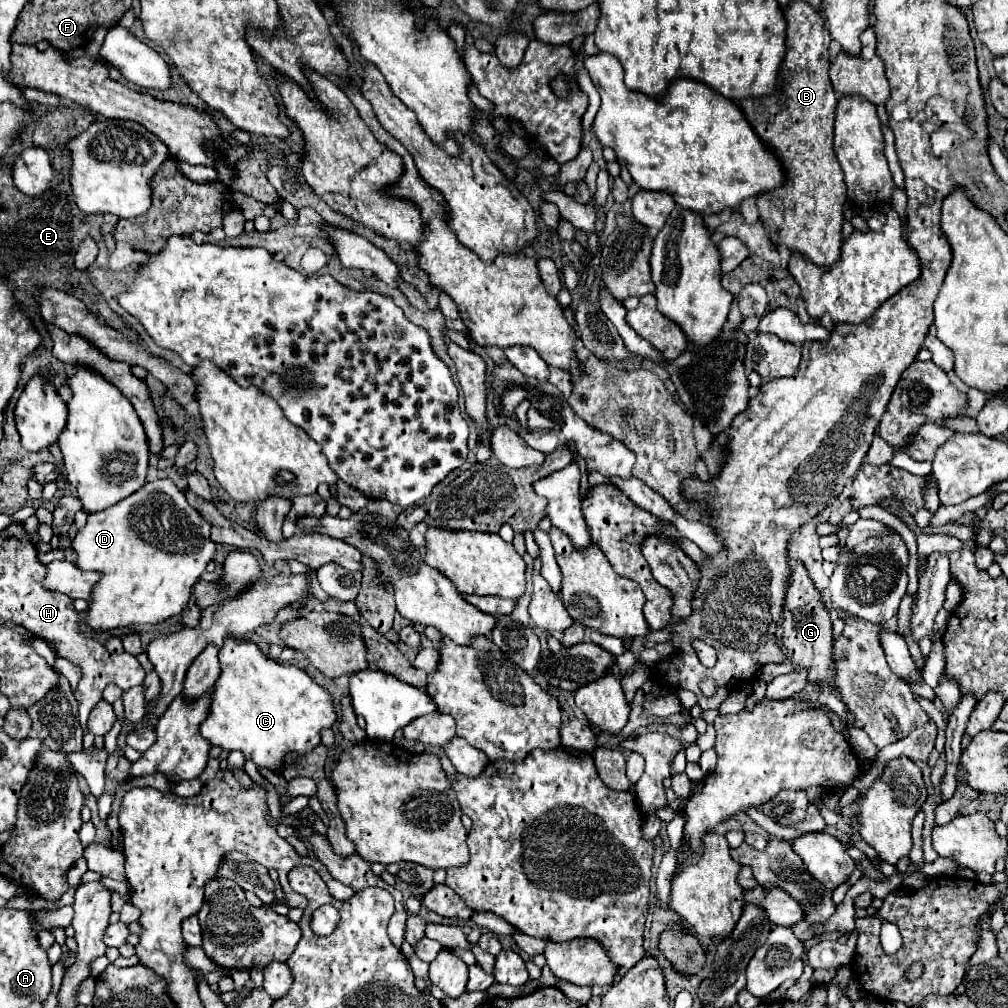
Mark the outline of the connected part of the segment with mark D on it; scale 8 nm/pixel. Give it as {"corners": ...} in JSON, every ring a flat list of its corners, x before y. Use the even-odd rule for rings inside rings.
{"corners":[[158,478,154,482,146,482,140,490,120,500,112,508,90,514,86,526,74,536,72,550,76,552,76,564,82,570,102,572,102,580,92,590,86,622,94,630,110,630,132,624,158,624,186,610,192,586,216,554,216,544,210,538,210,524,200,516,196,508,188,504,184,492,178,490,170,478]]}

